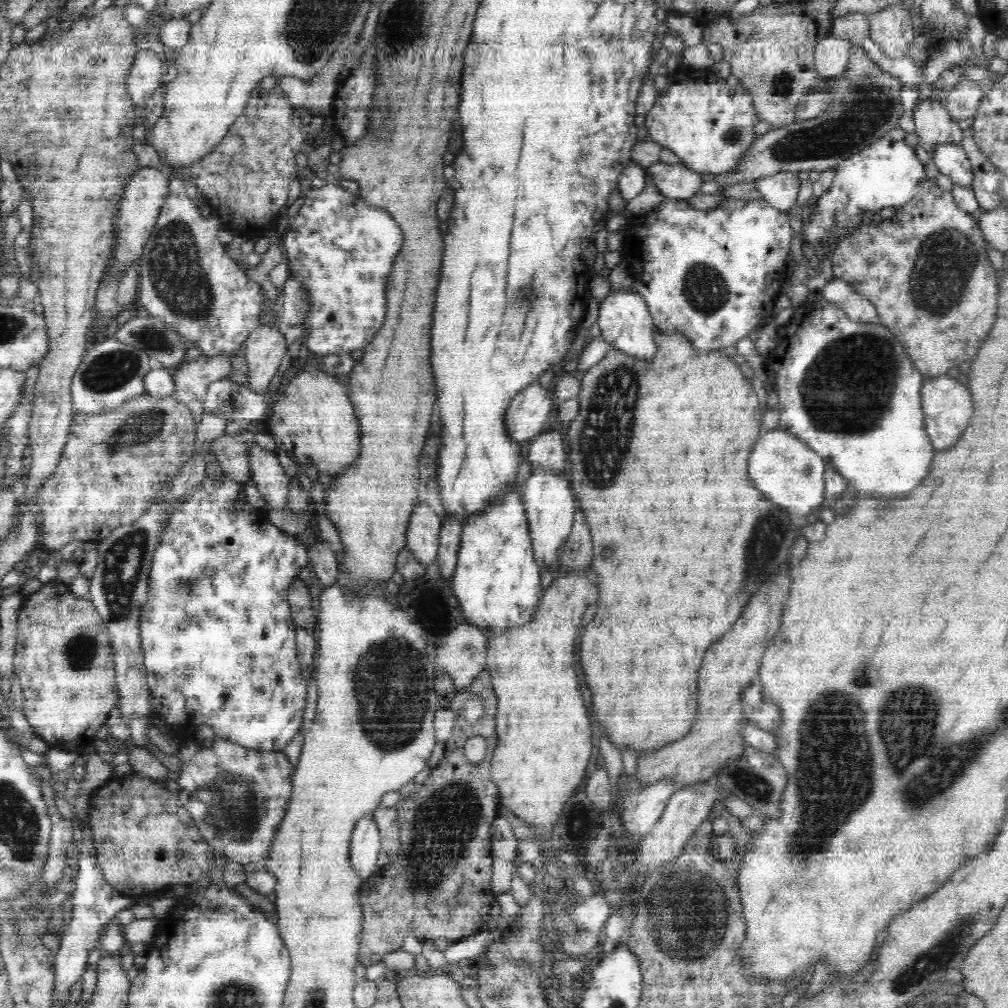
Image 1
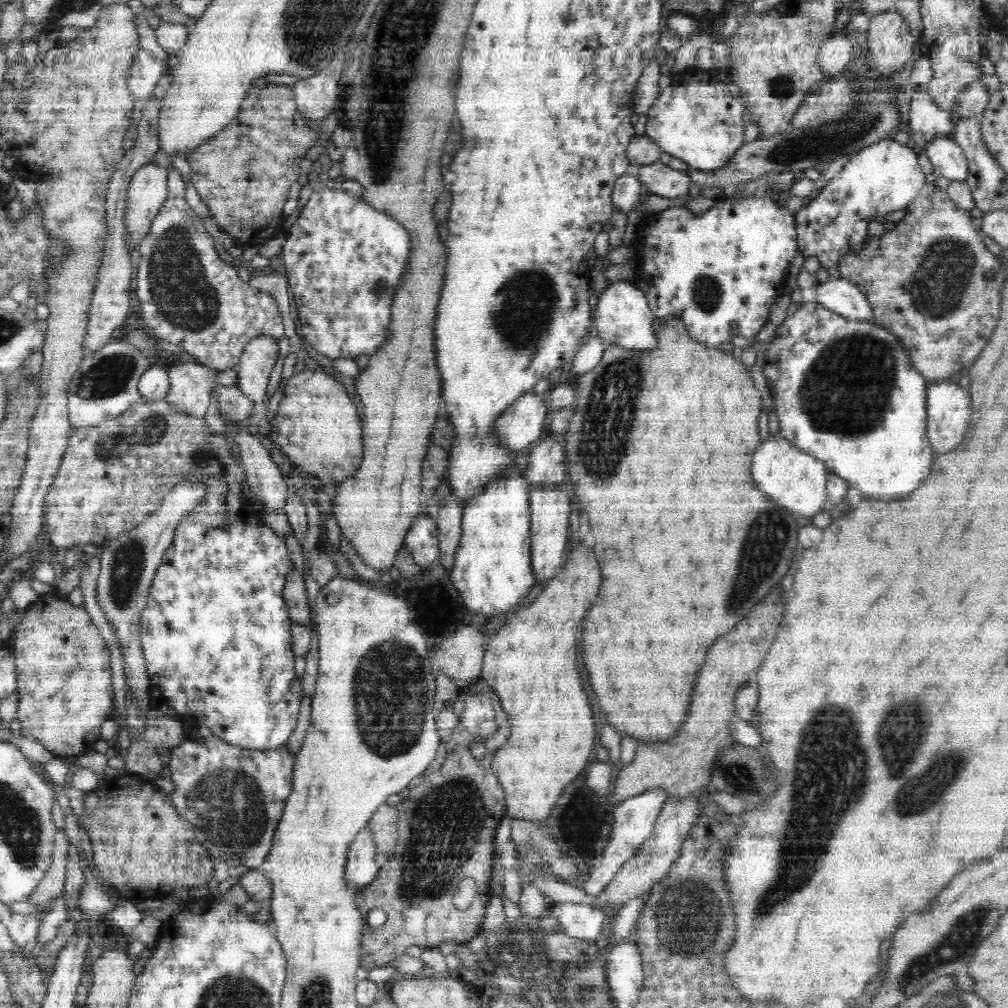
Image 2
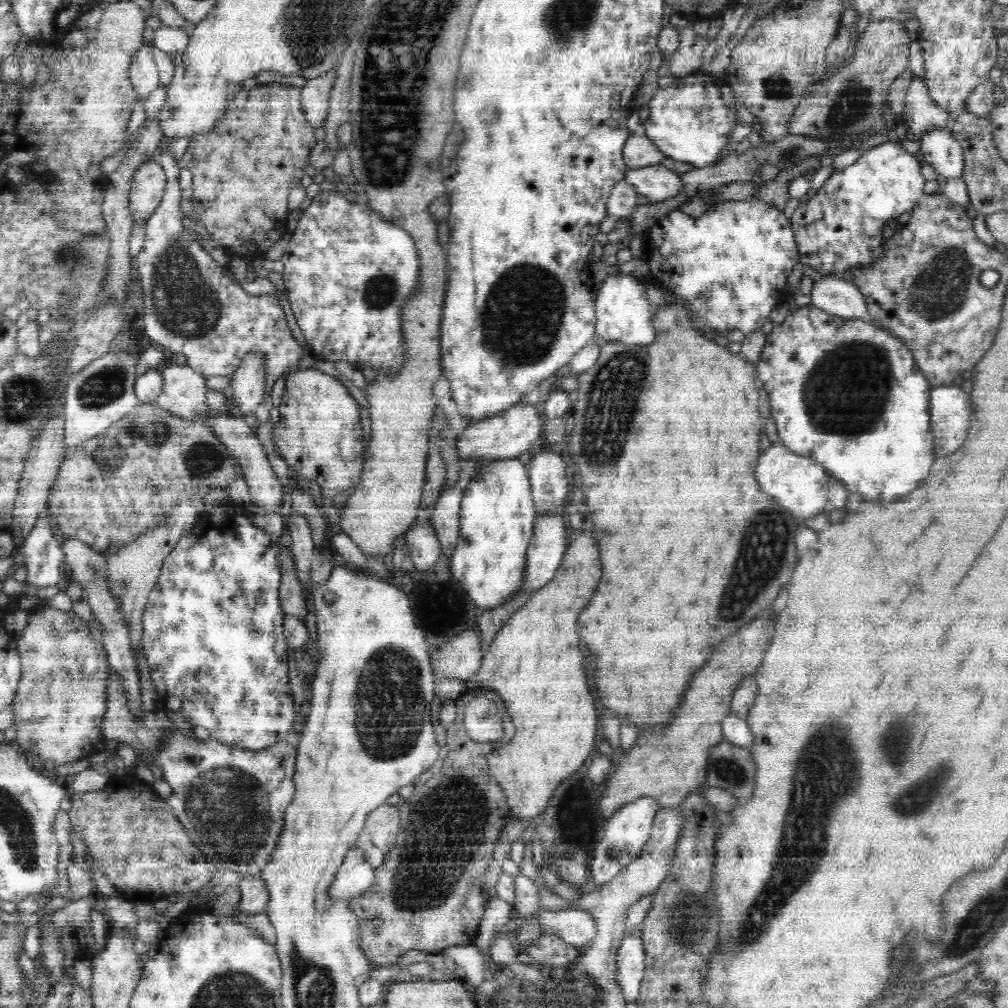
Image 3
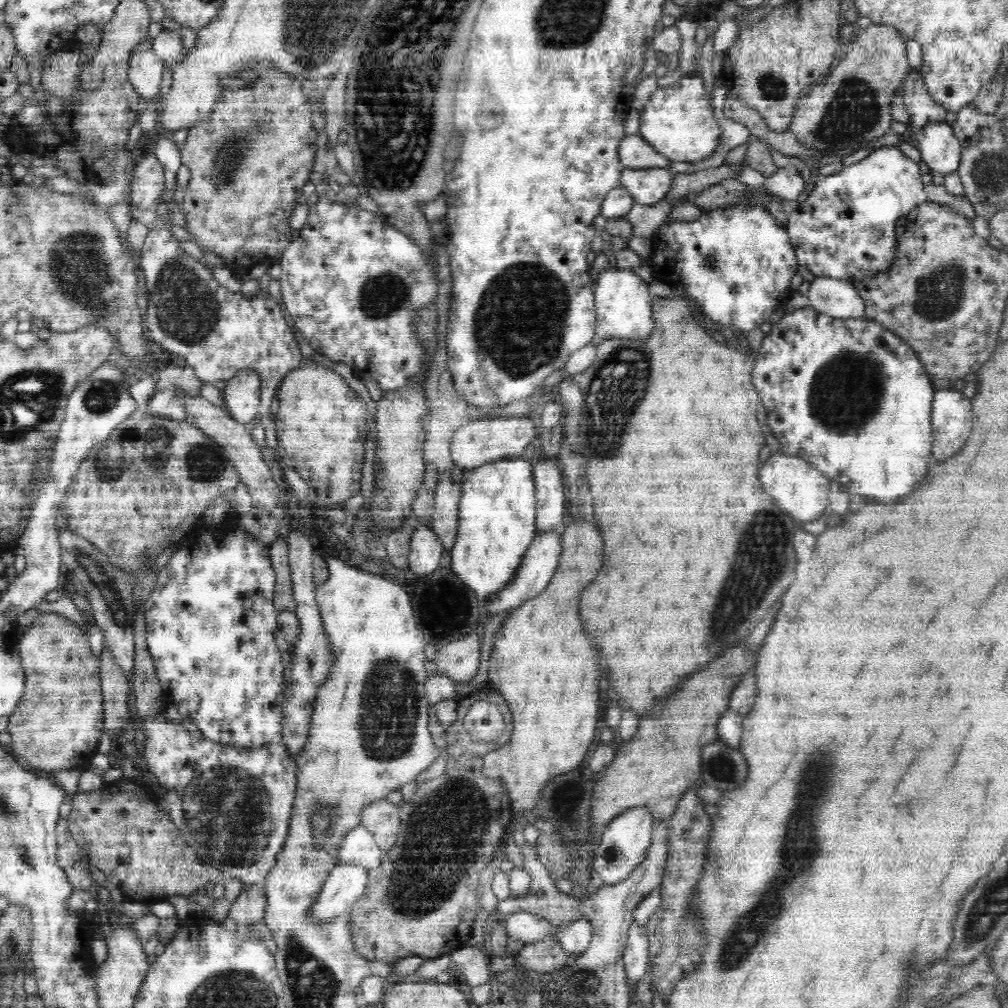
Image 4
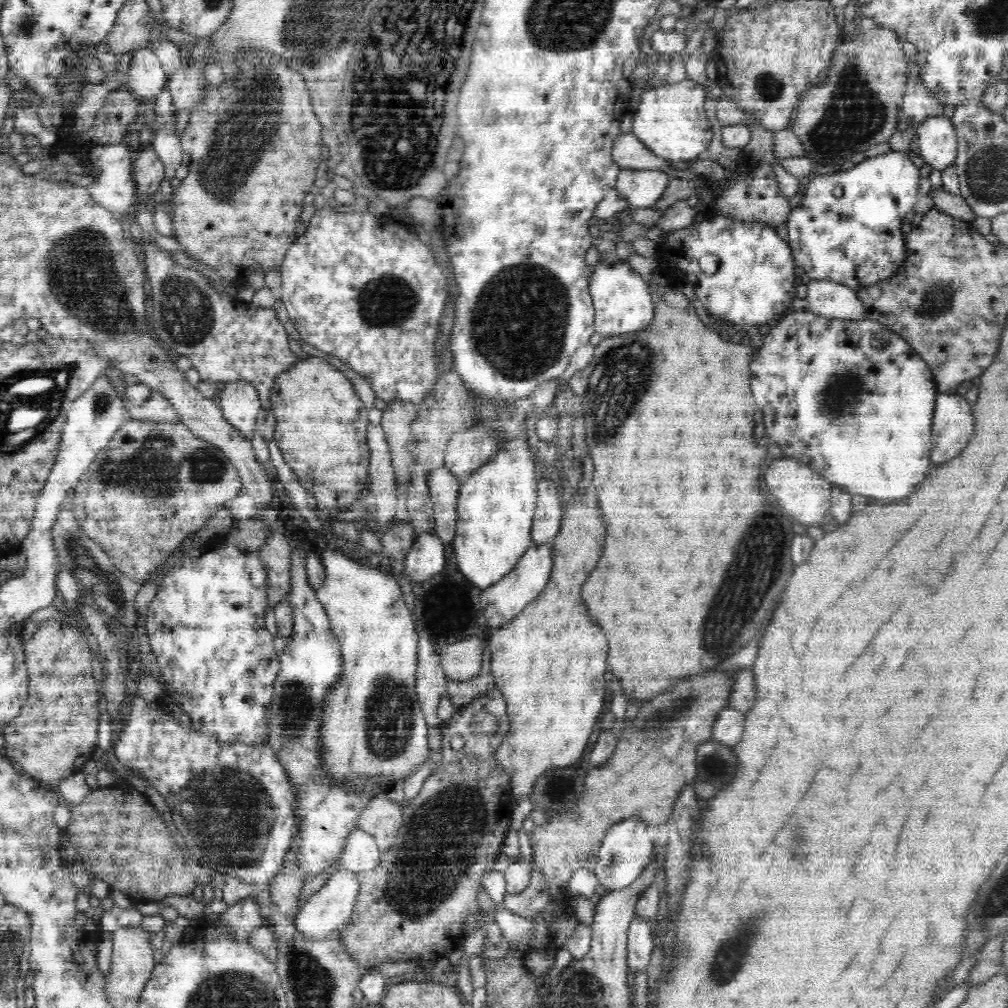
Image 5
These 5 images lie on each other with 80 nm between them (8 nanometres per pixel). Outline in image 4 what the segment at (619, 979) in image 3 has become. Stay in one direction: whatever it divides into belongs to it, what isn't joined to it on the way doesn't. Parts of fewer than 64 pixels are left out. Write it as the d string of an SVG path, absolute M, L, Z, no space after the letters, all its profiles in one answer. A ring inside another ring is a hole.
M632 923L629 926L622 959L625 967L625 980L630 984L637 984L648 971L648 935L645 925Z

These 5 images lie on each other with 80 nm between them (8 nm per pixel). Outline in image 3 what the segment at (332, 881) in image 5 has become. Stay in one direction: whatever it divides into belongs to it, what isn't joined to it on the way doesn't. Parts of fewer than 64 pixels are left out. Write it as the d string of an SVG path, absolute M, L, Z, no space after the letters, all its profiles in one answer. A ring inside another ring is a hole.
M352 848L339 868L331 886L333 900L349 900L360 897L372 886L375 877L374 867L366 863L364 850Z

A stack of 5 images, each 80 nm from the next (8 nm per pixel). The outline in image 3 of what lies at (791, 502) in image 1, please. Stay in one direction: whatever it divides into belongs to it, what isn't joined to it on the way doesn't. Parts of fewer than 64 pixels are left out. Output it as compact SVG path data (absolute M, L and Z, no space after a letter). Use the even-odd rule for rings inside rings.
M783 443L772 444L760 458L756 466L756 478L760 482L762 492L770 494L782 508L788 508L798 520L812 518L817 513L827 512L829 509L830 476L827 470L814 458L796 454L788 450Z

